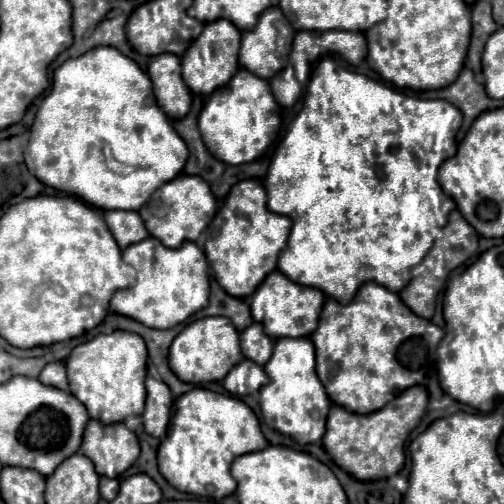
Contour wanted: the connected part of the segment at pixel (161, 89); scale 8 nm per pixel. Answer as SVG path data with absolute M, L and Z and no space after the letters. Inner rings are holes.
M160 54L160 56L154 56L148 64L148 76L154 84L154 94L156 94L156 100L158 100L158 106L164 110L164 114L174 122L174 120L180 120L188 114L190 110L192 98L196 95L210 95L210 94L194 94L192 90L186 88L184 80L182 80L182 57L174 56L174 54Z

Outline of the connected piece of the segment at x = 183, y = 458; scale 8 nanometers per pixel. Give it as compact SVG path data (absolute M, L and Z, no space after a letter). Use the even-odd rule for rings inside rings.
M194 388L174 402L166 440L158 448L158 468L176 490L220 502L236 490L236 480L230 474L232 460L266 446L256 414L240 398Z

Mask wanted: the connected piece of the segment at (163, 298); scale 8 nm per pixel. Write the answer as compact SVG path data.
M148 238L130 244L124 252L124 262L136 268L136 284L128 290L116 292L109 310L142 322L150 328L172 328L208 304L208 262L204 252L194 242L184 242L172 250L160 244L156 238Z

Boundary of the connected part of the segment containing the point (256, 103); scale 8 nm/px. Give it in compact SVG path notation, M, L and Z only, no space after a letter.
M238 70L236 76L224 88L216 90L208 98L208 104L204 106L204 110L200 112L200 118L198 118L198 130L200 130L202 140L204 140L206 148L210 150L210 154L214 158L226 162L226 164L232 164L232 166L246 164L246 162L252 162L258 156L262 156L264 150L270 146L278 126L280 126L280 106L276 104L268 82L258 78L258 76L254 76L248 70Z

